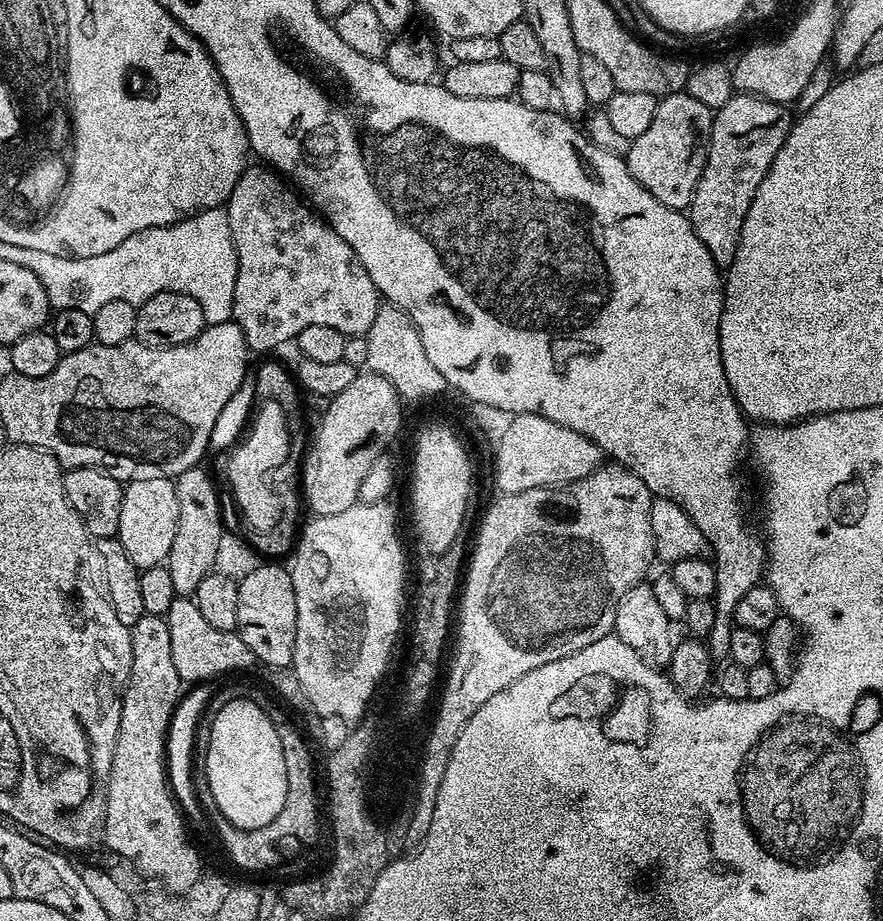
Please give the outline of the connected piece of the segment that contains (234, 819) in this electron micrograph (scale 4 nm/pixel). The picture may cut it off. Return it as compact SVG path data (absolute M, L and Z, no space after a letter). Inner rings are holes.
M252 698L244 700L232 700L218 710L210 726L210 746L206 755L206 776L210 782L210 791L214 794L214 802L218 806L218 810L228 819L234 827L240 828L261 828L267 823L274 822L274 818L278 818L278 810L282 810L282 806L286 802L286 758L282 750L282 741L278 738L278 730L274 726L274 722L270 722L270 718L264 712L264 704L258 702L255 704Z

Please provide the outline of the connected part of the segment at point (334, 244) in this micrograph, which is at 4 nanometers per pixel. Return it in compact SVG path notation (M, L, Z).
M259 167L244 169L226 201L238 258L232 320L242 330L249 349L272 354L287 340L295 341L306 326L334 326L349 338L364 338L382 305L366 266L275 171Z

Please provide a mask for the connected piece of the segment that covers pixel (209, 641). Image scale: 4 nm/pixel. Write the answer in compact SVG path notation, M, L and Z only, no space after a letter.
M177 598L170 606L166 619L170 626L170 654L174 658L174 670L178 670L181 681L212 682L215 676L240 672L257 663L256 656L250 654L250 646L246 646L240 636L210 626L210 622L198 614L198 606L191 599Z

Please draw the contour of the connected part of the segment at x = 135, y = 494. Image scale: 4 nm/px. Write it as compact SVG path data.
M166 478L127 481L116 536L130 562L134 562L134 566L141 570L164 564L170 554L170 546L174 546L174 530L178 530L178 494L175 483Z

